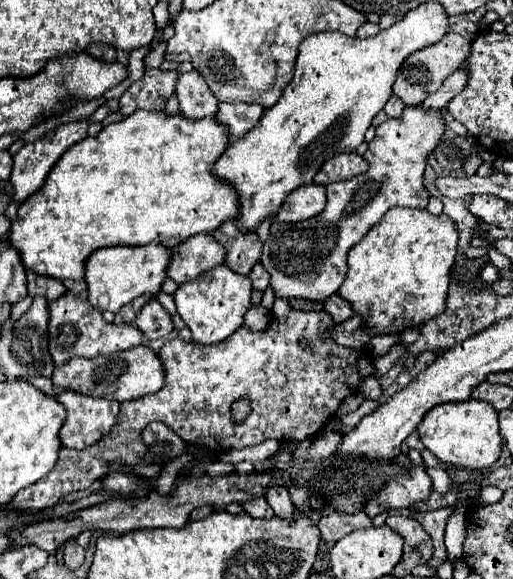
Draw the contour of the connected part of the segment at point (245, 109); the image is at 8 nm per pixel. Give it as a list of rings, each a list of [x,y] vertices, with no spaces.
[[[220,103],[216,119],[222,119],[224,125],[230,129],[230,139],[244,137],[246,131],[254,129],[254,123],[258,123],[260,113],[264,115],[262,105],[250,105],[250,103]]]

